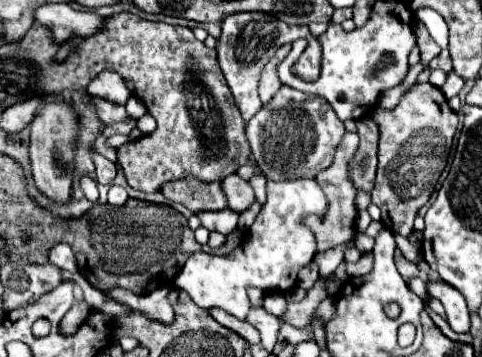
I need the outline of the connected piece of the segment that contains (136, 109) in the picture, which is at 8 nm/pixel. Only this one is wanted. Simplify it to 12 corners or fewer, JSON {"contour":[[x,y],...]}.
{"contour":[[137,97],[127,101],[125,109],[133,119],[147,113]]}

